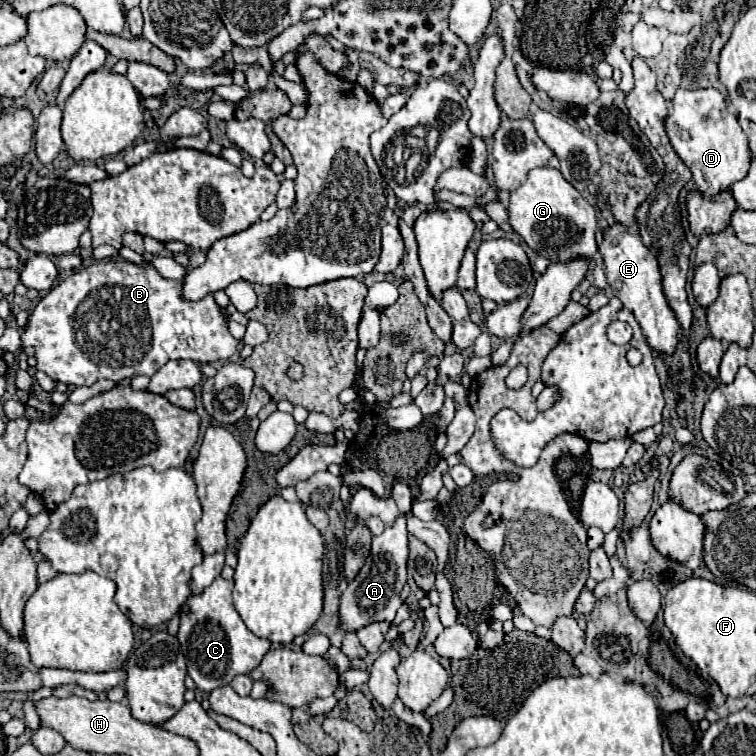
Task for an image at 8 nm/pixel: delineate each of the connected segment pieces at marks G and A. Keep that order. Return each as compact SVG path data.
M542 166L528 172L528 180L510 196L510 226L526 240L526 244L546 256L548 260L570 260L576 256L588 256L596 262L592 284L600 290L606 288L606 276L602 270L602 258L594 240L596 232L596 210L582 198L582 194L564 180L560 170Z
M400 516L380 536L372 536L372 552L366 558L358 576L348 584L340 600L340 620L344 630L358 630L366 624L386 620L392 622L400 608L400 590L406 584L406 558L408 558L408 530L406 518Z

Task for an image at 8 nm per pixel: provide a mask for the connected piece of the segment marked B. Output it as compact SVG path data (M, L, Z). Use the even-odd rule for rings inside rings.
M112 256L112 258L106 258L106 260L100 260L92 266L86 266L86 268L78 268L74 270L70 276L62 278L56 286L50 288L50 292L36 304L36 308L32 310L30 318L28 318L28 324L26 328L22 330L22 348L26 346L34 346L36 350L36 368L42 370L44 374L48 374L54 382L62 382L66 386L92 386L94 382L98 380L112 380L112 382L120 382L124 378L134 378L134 376L152 376L158 368L162 368L168 360L194 360L194 362L226 362L232 354L238 352L238 344L242 340L236 340L230 330L228 330L228 324L230 320L226 320L222 316L222 308L216 304L214 296L204 296L202 300L198 302L190 302L190 300L182 300L182 282L180 280L168 280L164 276L158 274L158 270L152 266L152 264L132 264L128 260L122 260L118 256Z

